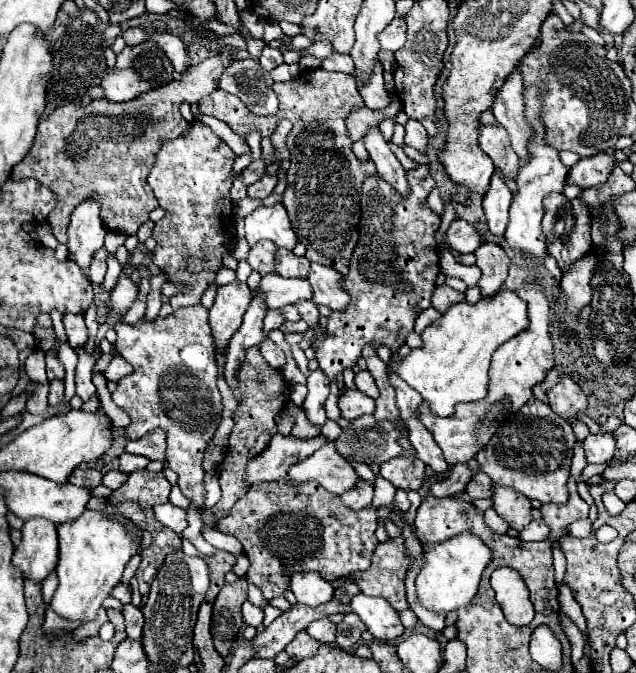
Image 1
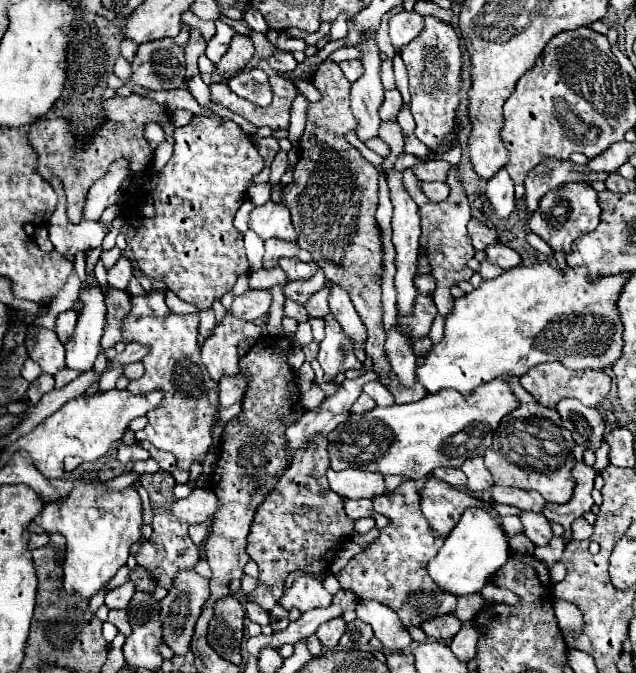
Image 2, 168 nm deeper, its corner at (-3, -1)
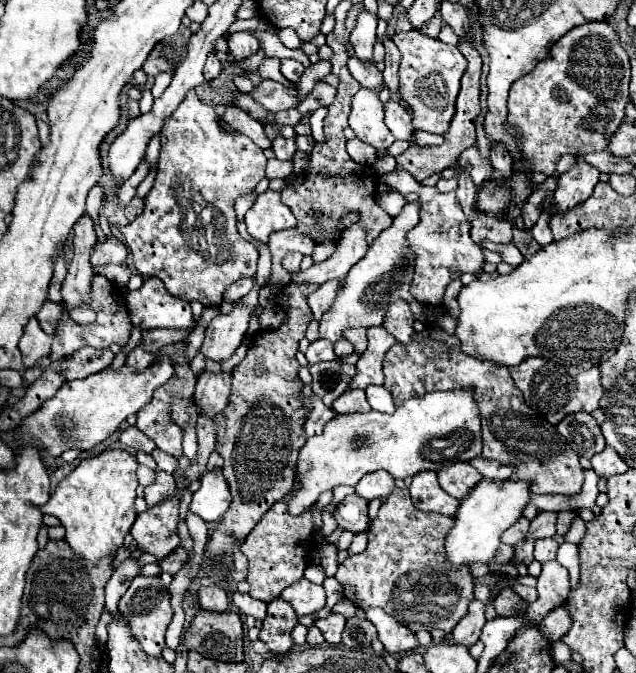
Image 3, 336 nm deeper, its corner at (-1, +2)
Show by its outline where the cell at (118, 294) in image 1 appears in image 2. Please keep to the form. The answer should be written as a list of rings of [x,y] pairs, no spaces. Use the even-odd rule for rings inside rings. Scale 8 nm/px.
[[[121,256],[121,258],[117,260],[117,264],[107,272],[109,284],[111,284],[113,288],[119,288],[119,290],[127,290],[131,276],[133,276],[133,274],[131,274],[131,262],[129,262],[125,256]]]

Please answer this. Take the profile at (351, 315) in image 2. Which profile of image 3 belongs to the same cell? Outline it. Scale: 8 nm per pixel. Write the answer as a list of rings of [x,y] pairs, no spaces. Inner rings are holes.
[[[361,327],[361,329],[347,329],[347,331],[343,333],[343,337],[353,343],[357,355],[361,355],[361,353],[367,349],[367,335],[365,335],[365,329],[363,329],[363,327]]]

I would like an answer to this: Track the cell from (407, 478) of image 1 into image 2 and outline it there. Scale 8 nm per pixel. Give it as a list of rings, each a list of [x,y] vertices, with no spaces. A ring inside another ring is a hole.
[[[405,478],[403,484],[389,496],[375,498],[373,508],[375,512],[385,514],[391,524],[381,530],[379,538],[373,544],[369,544],[361,554],[353,556],[349,564],[341,572],[337,572],[341,588],[353,590],[361,600],[379,600],[387,604],[397,612],[407,628],[419,626],[433,616],[453,612],[457,598],[453,594],[437,590],[435,582],[427,576],[425,570],[427,562],[435,558],[445,538],[437,536],[423,518],[419,510],[419,492],[415,488],[415,480]]]

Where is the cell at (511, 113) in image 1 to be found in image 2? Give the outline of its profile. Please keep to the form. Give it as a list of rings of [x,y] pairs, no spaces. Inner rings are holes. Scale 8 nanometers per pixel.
[[[545,158],[541,160],[525,178],[525,202],[527,210],[535,212],[539,200],[569,182],[589,182],[595,180],[607,180],[607,174],[595,174],[589,172],[587,166],[577,166],[571,160],[557,160],[557,158]]]

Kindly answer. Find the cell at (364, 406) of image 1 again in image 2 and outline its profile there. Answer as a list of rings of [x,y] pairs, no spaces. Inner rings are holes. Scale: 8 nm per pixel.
[[[361,394],[359,398],[357,398],[357,402],[351,406],[351,412],[355,412],[355,414],[361,414],[361,412],[369,412],[369,410],[373,410],[377,404],[373,402],[373,398],[369,398],[367,394]]]

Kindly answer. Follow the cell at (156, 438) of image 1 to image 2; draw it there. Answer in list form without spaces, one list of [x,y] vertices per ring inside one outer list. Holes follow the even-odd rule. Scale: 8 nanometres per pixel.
[[[141,442],[141,446],[143,446],[145,450],[149,450],[151,458],[161,466],[161,470],[165,470],[165,472],[175,472],[175,468],[177,468],[177,466],[175,466],[175,458],[173,458],[173,454],[157,450],[151,442]]]

